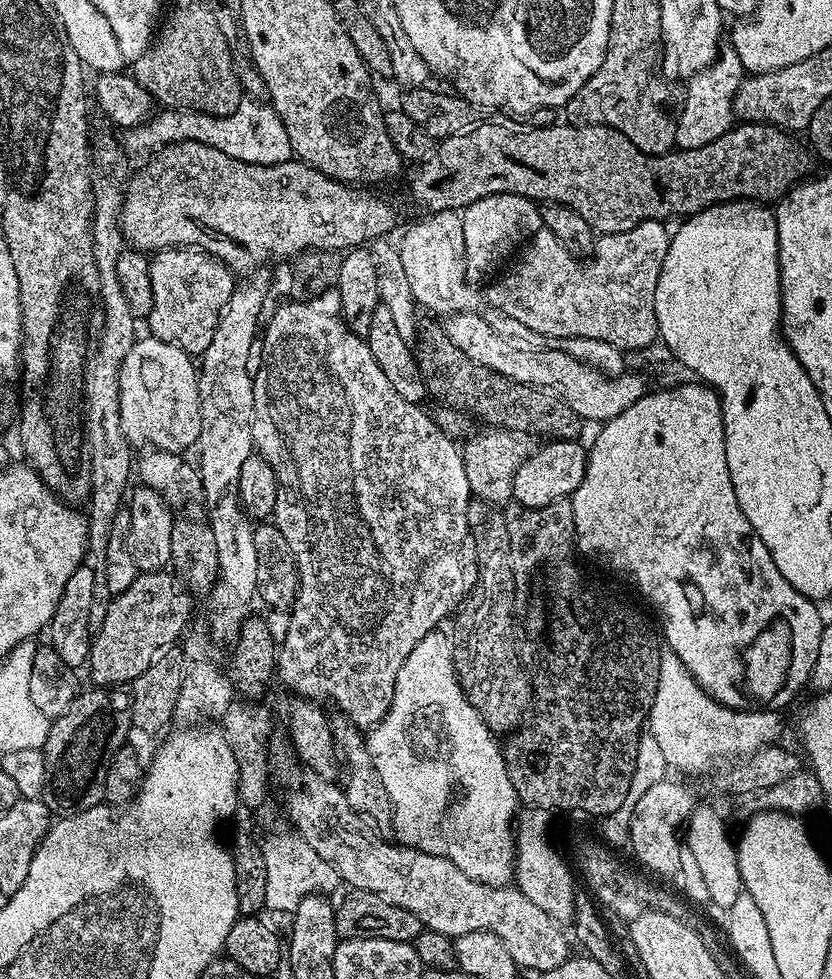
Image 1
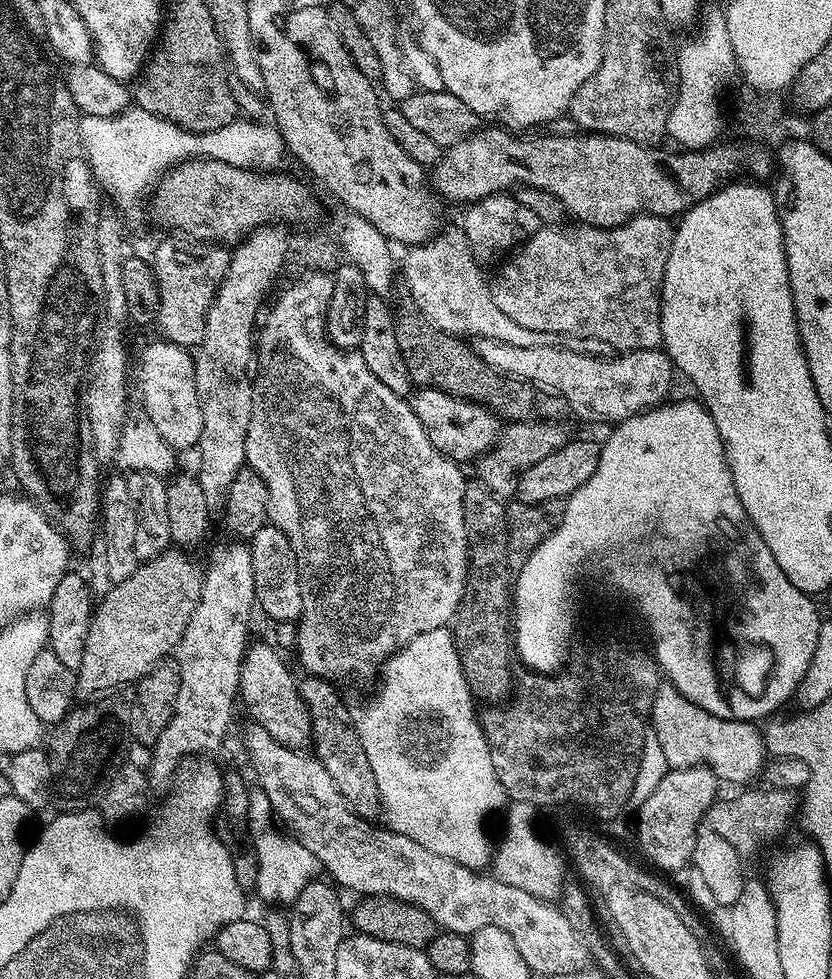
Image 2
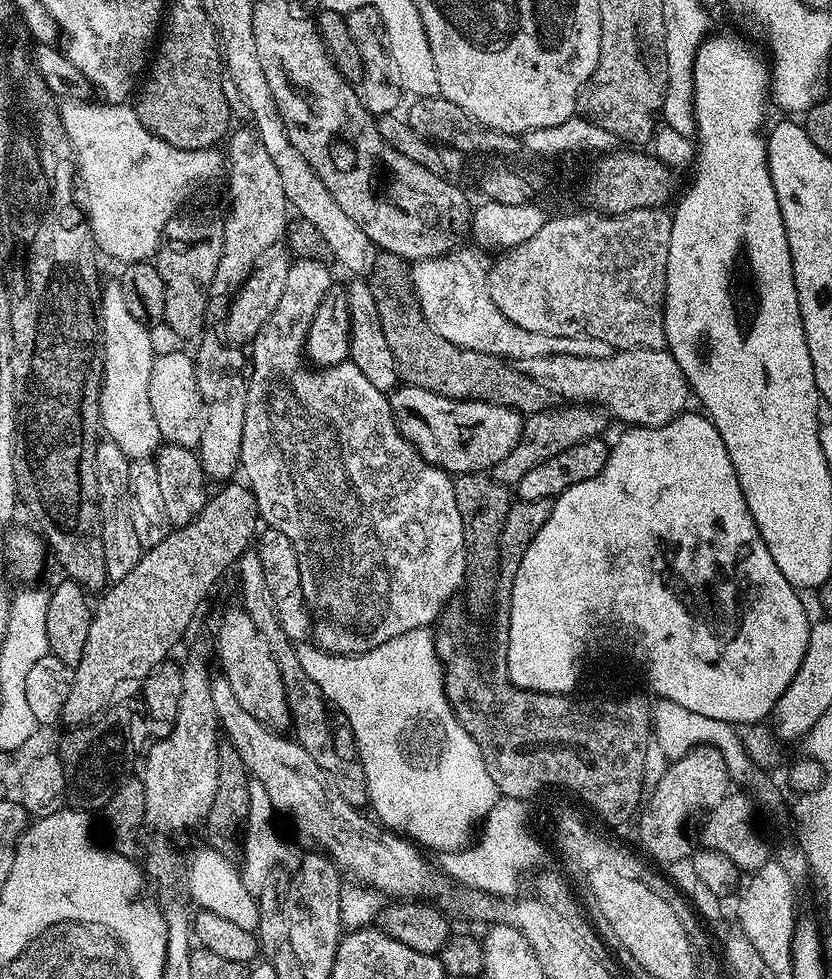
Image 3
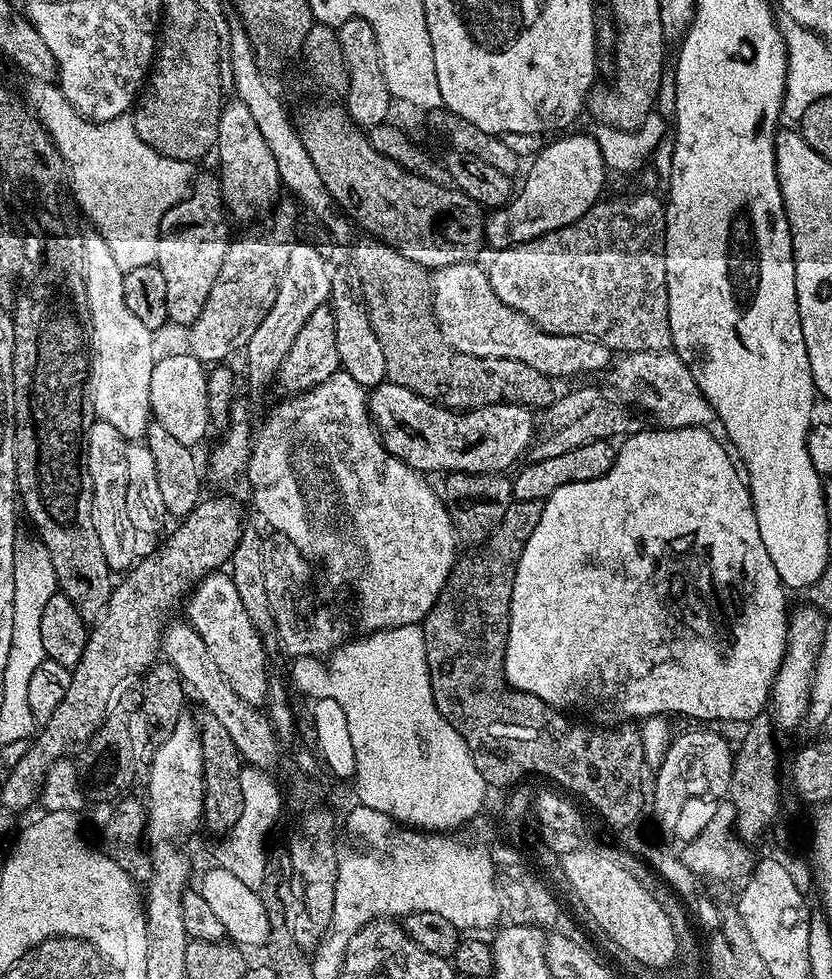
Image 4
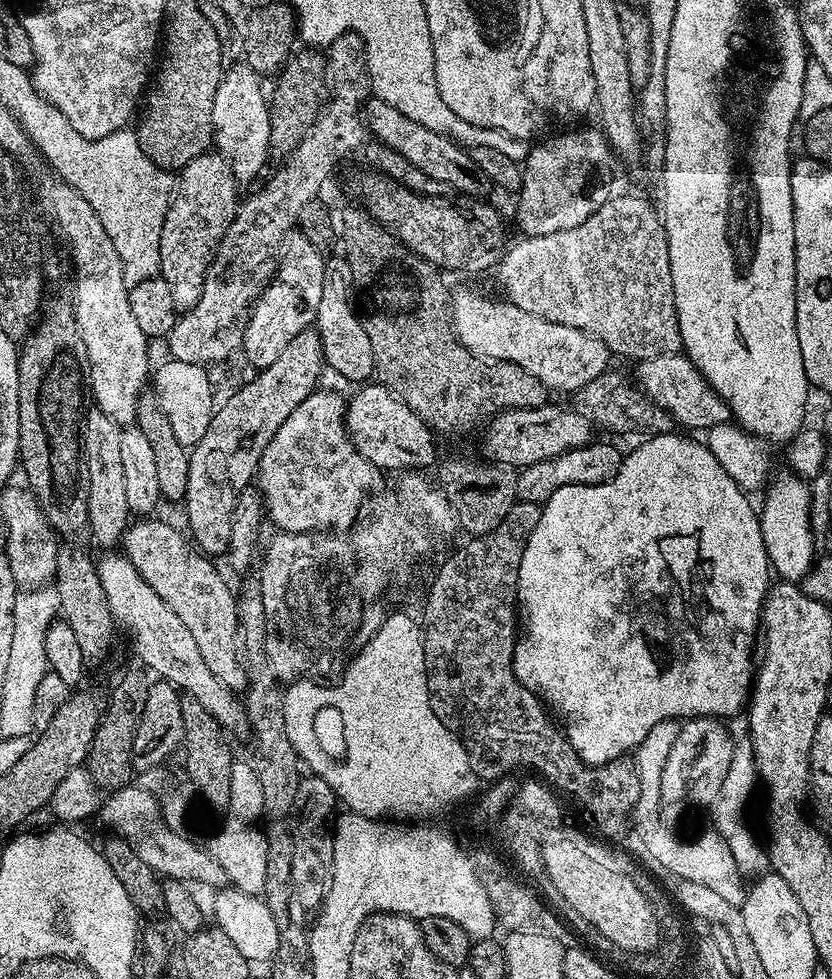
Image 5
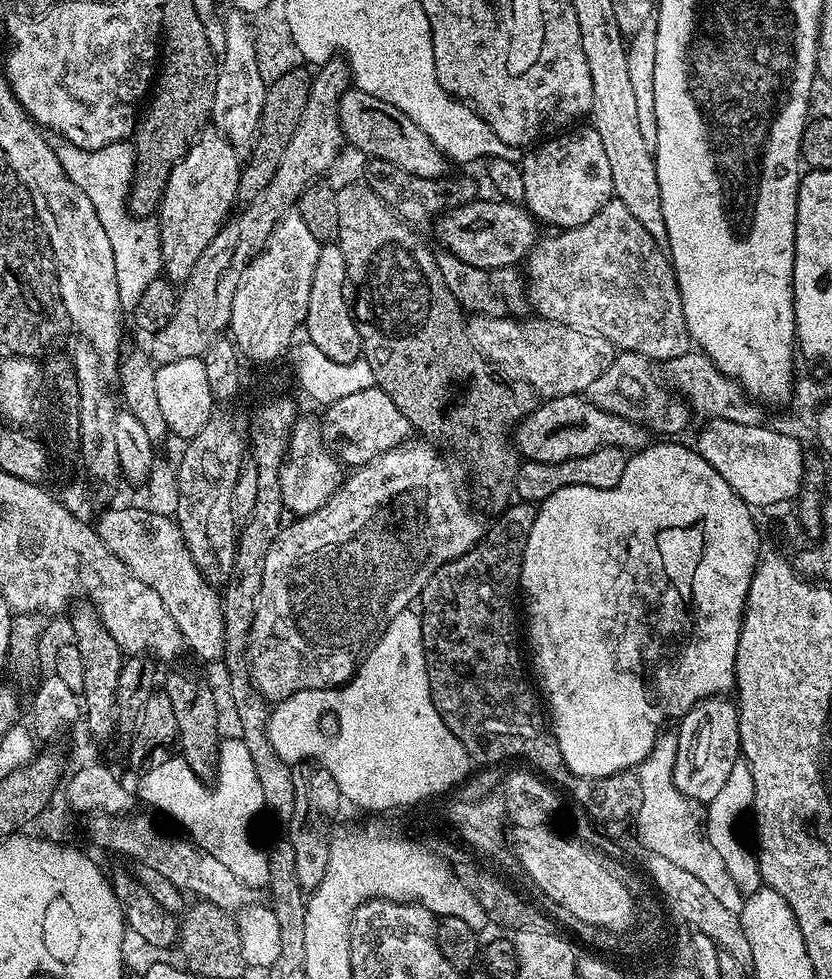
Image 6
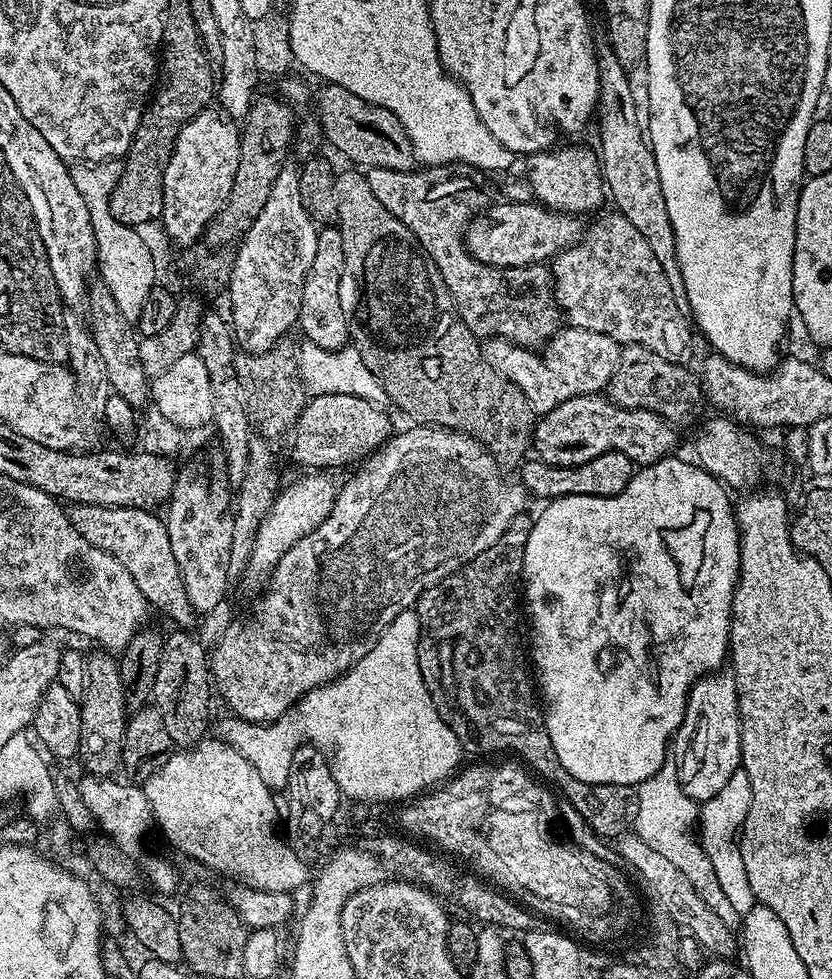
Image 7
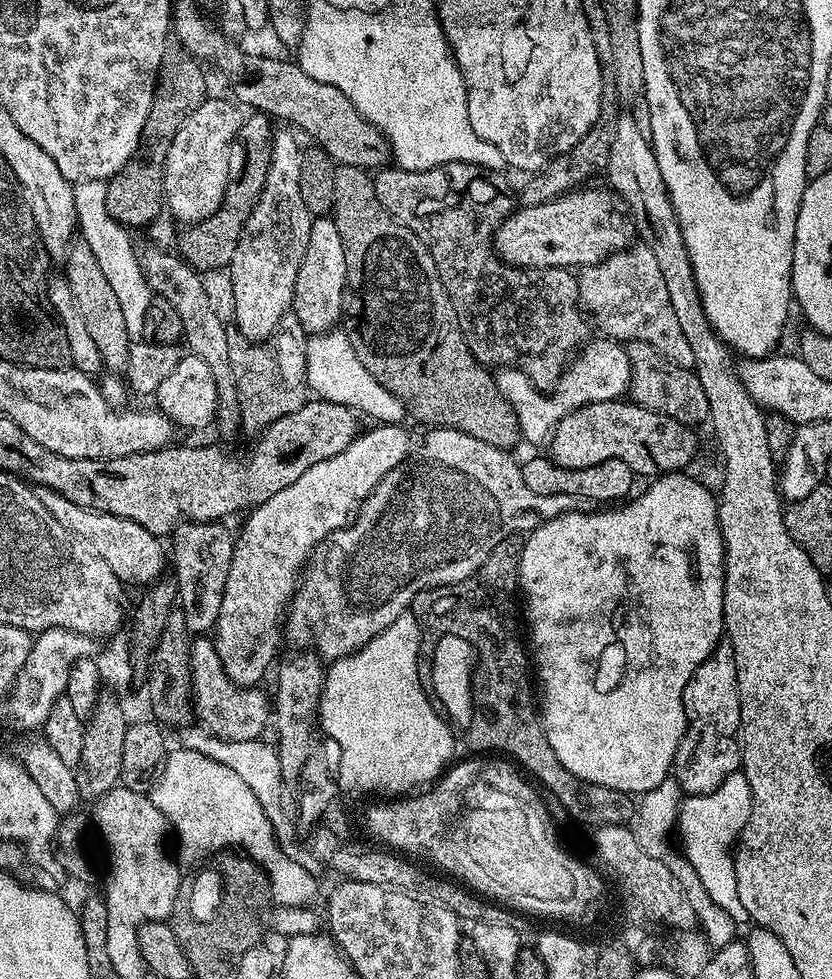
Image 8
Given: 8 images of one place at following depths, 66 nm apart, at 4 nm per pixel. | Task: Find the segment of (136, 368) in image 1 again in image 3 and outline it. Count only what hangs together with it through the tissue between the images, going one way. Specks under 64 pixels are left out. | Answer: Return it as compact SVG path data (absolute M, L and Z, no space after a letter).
M168 352L165 356L157 355L152 362L150 386L152 387L152 409L154 410L154 418L160 427L161 437L169 444L195 449L200 443L204 429L204 403L198 394L196 366L193 357L189 353L187 356L184 352Z

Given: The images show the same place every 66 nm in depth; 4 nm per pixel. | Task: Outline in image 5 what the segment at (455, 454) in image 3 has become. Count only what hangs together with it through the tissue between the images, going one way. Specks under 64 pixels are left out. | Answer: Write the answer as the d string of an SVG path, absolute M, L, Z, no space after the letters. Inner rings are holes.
M368 382L361 388L364 389L346 404L348 435L356 445L356 451L362 453L380 470L424 470L427 464L435 465L437 437L427 422L385 384ZM555 402L544 404L541 408L512 408L508 412L499 412L487 425L488 433L484 436L484 448L493 456L495 463L519 470L526 466L534 466L534 462L542 462L554 458L558 454L566 454L566 450L580 448L593 439L594 425L575 407L559 408Z

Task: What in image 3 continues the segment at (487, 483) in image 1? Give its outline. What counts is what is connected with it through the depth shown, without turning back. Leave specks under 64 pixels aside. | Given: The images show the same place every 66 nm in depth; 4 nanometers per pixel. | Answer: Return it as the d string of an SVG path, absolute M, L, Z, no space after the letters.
M575 402L565 403L564 408L549 406L543 412L533 412L524 421L524 429L520 435L518 446L502 458L490 469L490 475L498 484L514 486L522 474L527 474L538 462L546 462L546 458L554 458L554 454L562 454L562 450L570 450L570 446L585 444L587 440L595 440L601 435L606 416L601 409L587 404Z

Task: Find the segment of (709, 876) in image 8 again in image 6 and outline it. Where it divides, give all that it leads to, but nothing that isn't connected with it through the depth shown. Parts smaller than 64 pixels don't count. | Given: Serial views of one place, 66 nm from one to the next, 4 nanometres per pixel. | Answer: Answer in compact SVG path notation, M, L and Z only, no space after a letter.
M743 758L736 760L730 778L726 780L726 785L722 786L721 793L716 794L714 799L709 801L708 818L704 820L704 832L714 850L722 857L722 862L726 865L726 870L730 873L730 878L738 886L740 893L747 896L754 893L763 885L760 867L758 866L755 851L746 848L736 834L736 824L738 820L751 809L754 796L753 775L750 774L749 764Z

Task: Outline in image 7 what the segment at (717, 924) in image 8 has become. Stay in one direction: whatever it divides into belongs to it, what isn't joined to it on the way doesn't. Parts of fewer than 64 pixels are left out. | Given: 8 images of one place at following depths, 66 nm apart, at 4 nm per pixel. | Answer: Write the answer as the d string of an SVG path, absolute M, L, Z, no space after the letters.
M665 759L663 766L653 776L639 784L636 793L638 813L632 827L634 835L641 838L650 850L668 859L674 866L678 866L678 870L686 875L694 890L698 890L698 894L710 906L710 910L714 910L714 914L718 914L722 922L731 925L738 915L734 906L730 904L730 899L726 898L722 887L719 886L712 862L694 831L694 825L698 820L698 804L689 798L686 790L682 790L678 782L675 759Z

